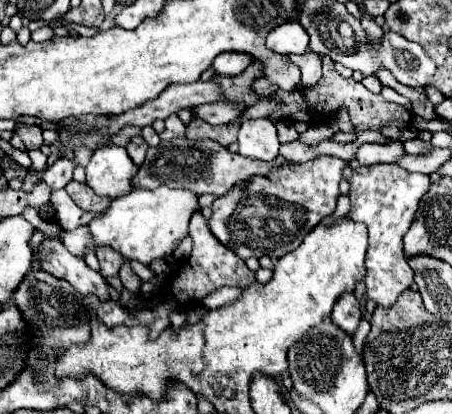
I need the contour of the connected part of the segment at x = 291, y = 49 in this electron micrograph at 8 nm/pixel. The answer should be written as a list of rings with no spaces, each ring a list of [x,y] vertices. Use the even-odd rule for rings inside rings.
[[[295,20],[273,28],[267,36],[267,46],[273,52],[279,52],[283,56],[287,56],[287,54],[305,54],[307,44],[309,44],[309,34]]]

